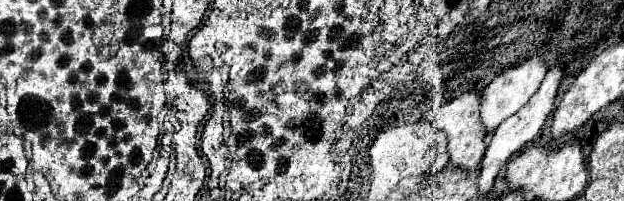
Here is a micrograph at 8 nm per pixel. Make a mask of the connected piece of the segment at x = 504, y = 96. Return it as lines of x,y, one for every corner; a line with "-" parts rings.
530,59
524,61
522,65
516,65
504,73
500,73
484,91
480,97
480,121
486,129
486,133
492,133
504,119
508,119
514,111
518,111
526,101
536,93
538,85
542,83
544,75
548,71
546,59

